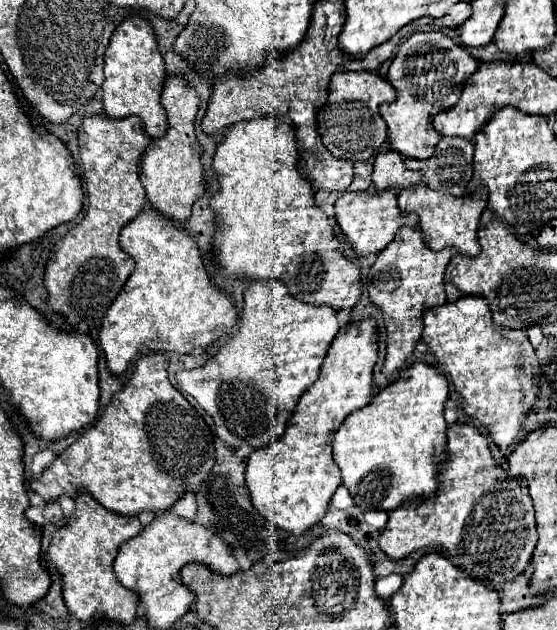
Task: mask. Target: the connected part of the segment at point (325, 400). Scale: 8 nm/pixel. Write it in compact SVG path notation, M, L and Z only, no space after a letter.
M354 318L334 338L318 380L302 394L286 432L270 446L258 448L246 462L246 486L252 504L286 532L302 534L318 524L340 486L340 470L332 460L332 436L348 414L372 400L372 370L378 360L378 322Z

